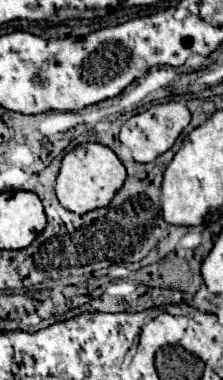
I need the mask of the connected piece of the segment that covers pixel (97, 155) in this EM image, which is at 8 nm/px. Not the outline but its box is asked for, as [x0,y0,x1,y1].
[55,143,125,215]

